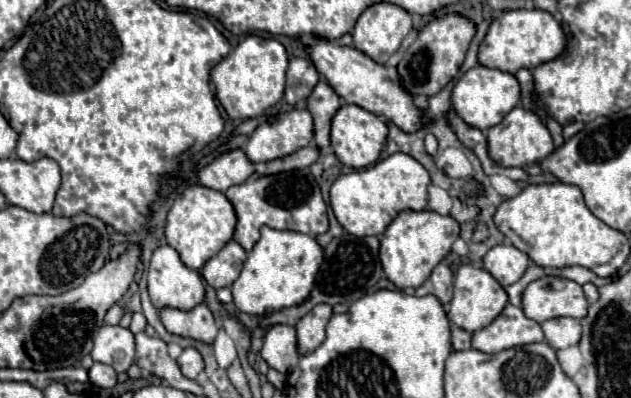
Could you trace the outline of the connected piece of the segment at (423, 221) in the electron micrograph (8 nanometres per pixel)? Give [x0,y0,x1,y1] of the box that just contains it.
[380,211,460,289]

